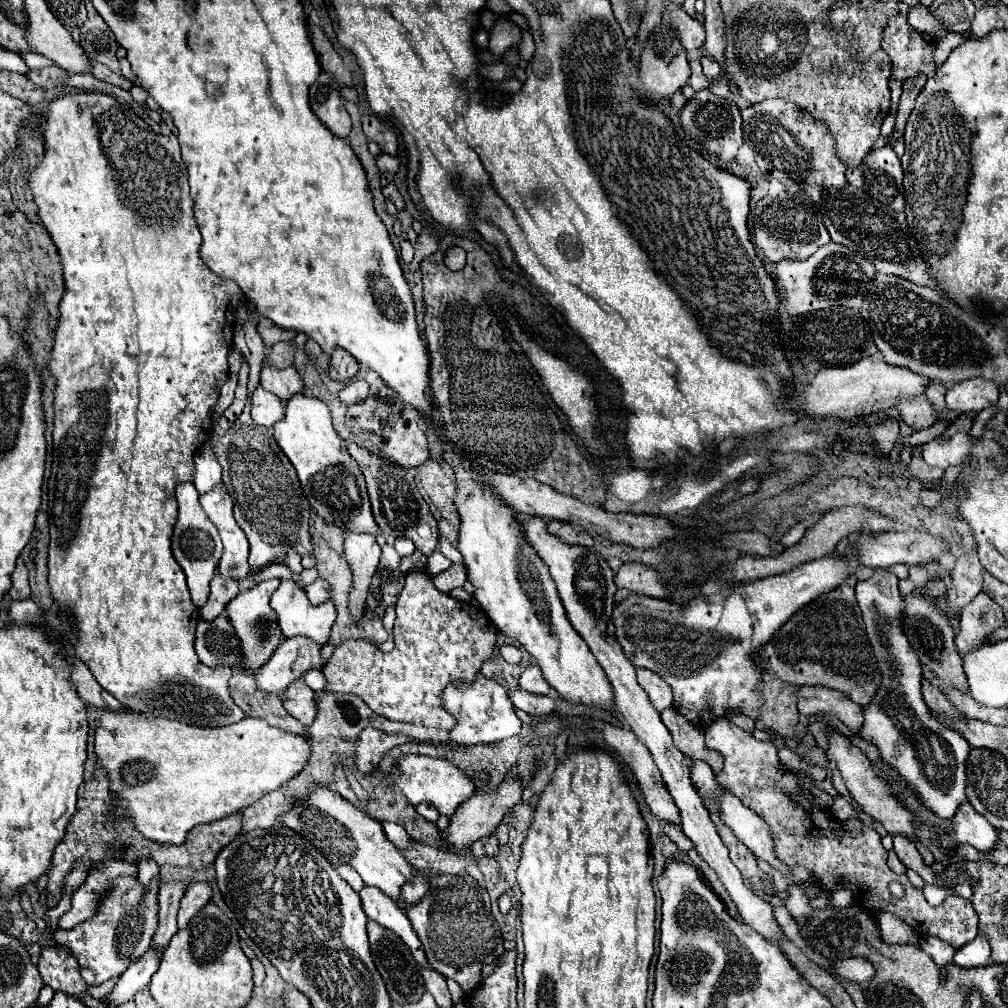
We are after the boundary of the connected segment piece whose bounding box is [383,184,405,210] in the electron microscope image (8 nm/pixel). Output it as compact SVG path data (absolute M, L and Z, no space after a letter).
M387 184L387 186L383 188L383 196L385 196L385 200L391 200L391 202L397 206L397 210L403 210L403 208L405 208L405 200L403 200L403 196L399 194L399 190L397 190L395 184Z

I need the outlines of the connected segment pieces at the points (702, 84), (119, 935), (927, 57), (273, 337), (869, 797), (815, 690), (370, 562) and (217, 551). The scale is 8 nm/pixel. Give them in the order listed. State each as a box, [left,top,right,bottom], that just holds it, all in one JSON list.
[[689,60,722,92],[57,878,157,986],[881,14,937,84],[259,318,297,346],[825,728,917,842],[797,686,863,732],[343,532,381,618],[171,482,223,608]]

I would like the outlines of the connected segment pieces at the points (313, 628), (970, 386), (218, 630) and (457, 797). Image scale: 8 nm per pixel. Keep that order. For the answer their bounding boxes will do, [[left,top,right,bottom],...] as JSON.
[[271,580,335,646],[947,378,999,414],[195,614,243,670],[385,754,475,818]]

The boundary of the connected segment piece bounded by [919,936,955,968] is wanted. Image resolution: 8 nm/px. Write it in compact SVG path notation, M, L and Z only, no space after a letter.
M921 936L919 938L919 946L935 960L935 964L939 966L939 968L943 968L943 966L947 966L947 964L951 964L953 962L953 954L955 954L955 950L949 946L949 944L945 944L945 942L941 942L939 938L931 938L931 936Z

